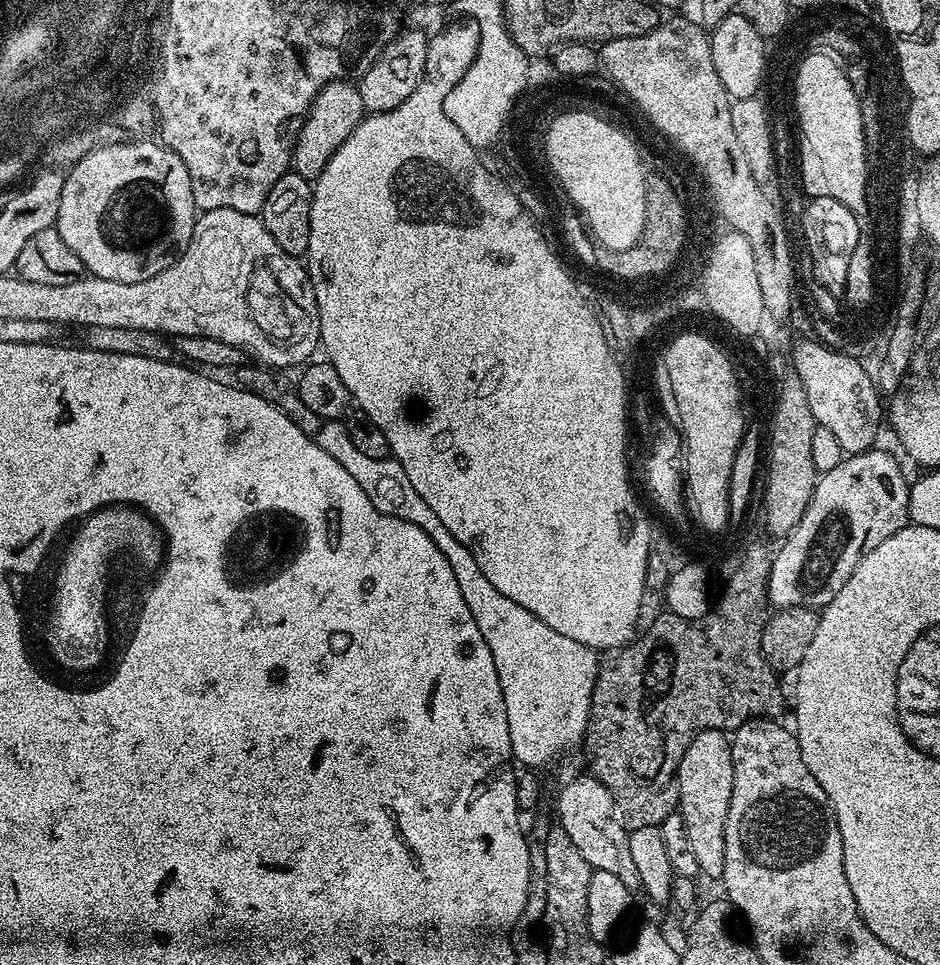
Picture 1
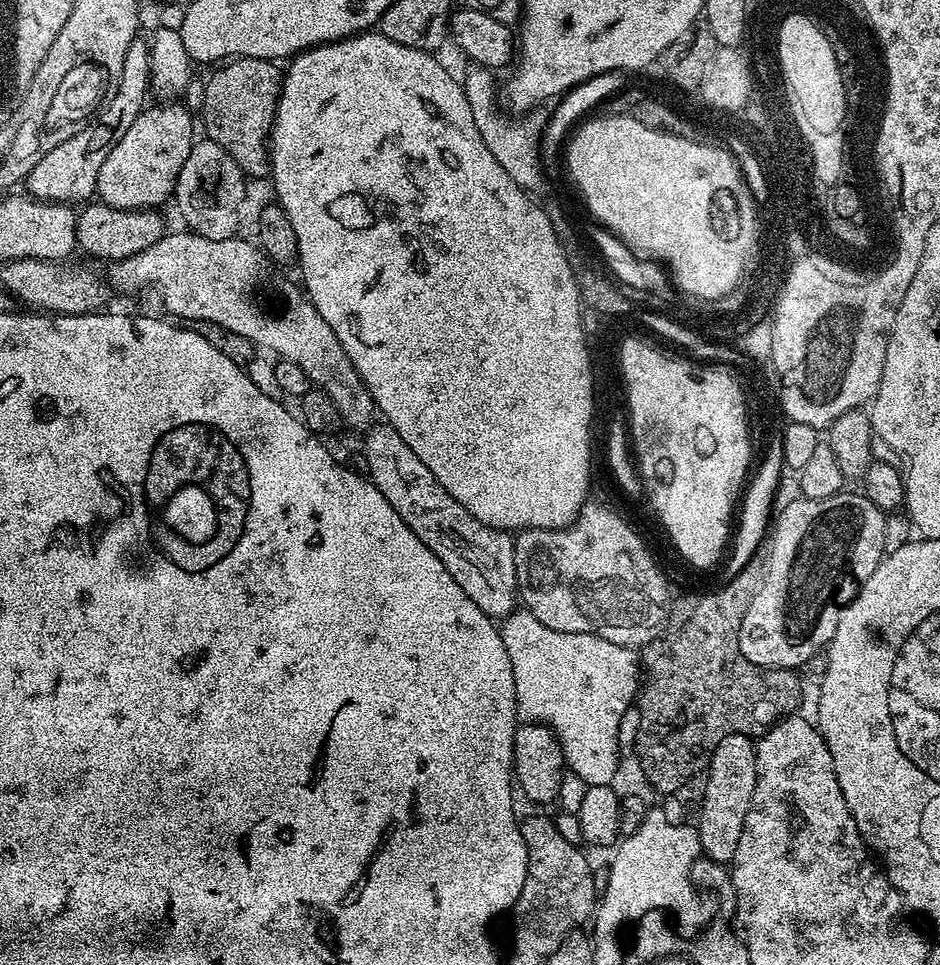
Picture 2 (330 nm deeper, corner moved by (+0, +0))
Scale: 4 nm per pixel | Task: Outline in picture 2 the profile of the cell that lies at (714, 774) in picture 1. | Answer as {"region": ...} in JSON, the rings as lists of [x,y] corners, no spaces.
{"region":[[[730,734],[726,738],[722,738],[722,742],[718,742],[718,746],[712,751],[712,758],[708,762],[706,769],[706,777],[708,781],[704,784],[704,797],[700,800],[700,822],[698,821],[698,829],[700,831],[701,850],[707,859],[713,860],[714,863],[721,865],[731,865],[734,854],[738,850],[738,838],[742,838],[742,830],[746,826],[746,814],[750,810],[750,802],[754,798],[754,786],[756,785],[756,745],[753,737],[743,736],[742,734]]]}

